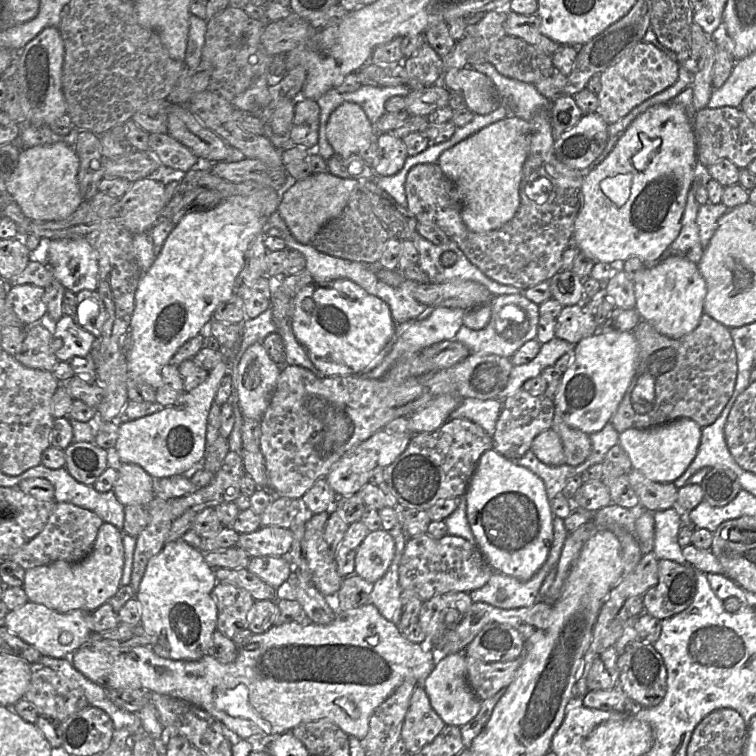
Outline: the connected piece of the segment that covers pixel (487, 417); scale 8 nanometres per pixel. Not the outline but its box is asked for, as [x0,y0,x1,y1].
[448,398,501,436]

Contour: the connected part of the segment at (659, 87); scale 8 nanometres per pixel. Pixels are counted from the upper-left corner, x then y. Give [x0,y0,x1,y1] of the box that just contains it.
[596,41,680,125]

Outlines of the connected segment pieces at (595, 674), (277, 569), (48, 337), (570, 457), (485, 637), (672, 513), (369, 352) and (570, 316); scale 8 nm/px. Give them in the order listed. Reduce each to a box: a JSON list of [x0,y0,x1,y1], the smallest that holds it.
[[587,646,618,691],[246,556,292,588],[15,321,60,372],[551,414,592,466],[464,624,525,663],[654,507,688,564],[292,279,397,376],[555,304,596,344]]

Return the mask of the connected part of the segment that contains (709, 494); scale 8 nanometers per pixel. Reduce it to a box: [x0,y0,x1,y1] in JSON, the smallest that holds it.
[700,467,742,507]

